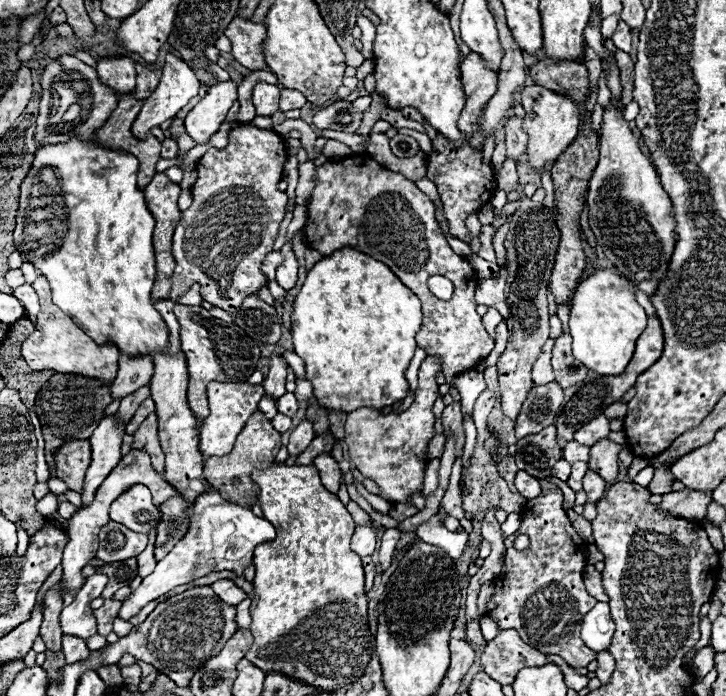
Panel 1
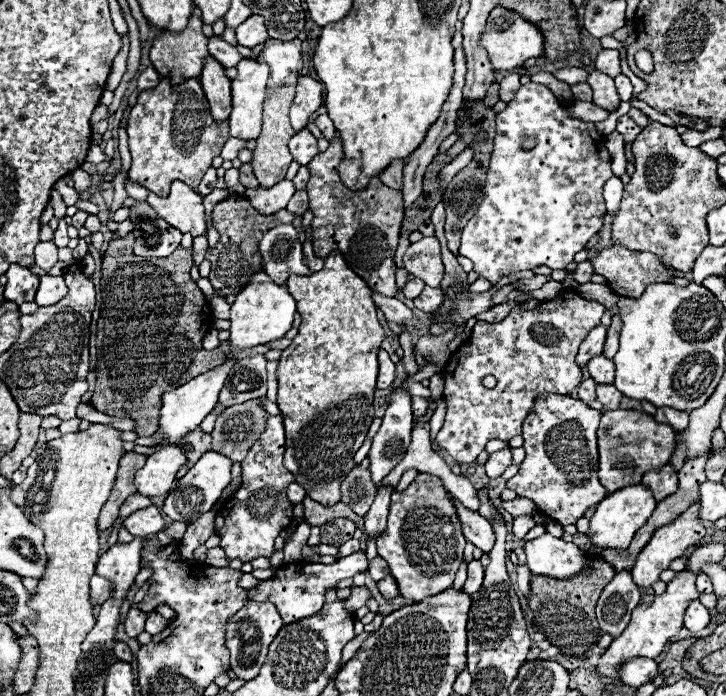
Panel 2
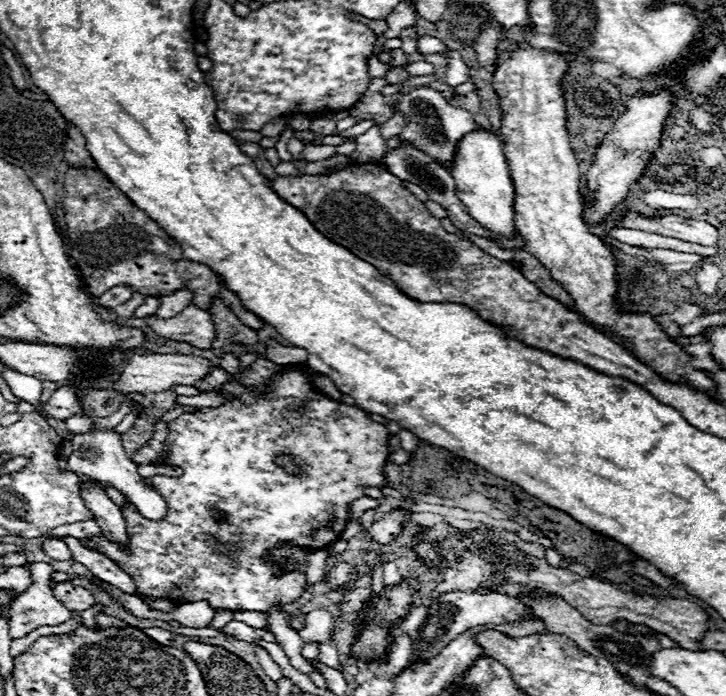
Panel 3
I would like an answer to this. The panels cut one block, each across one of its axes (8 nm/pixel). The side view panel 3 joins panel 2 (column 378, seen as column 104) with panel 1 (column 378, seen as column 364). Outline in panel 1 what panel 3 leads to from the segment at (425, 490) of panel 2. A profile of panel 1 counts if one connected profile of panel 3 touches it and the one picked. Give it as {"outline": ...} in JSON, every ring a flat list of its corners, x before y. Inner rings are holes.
{"outline":[[428,356,420,364,418,372,418,390,412,406,400,414,382,416,378,410,360,408,348,414,346,420,346,438,350,452,350,462,362,472,364,478,374,480,380,486,380,496,392,504,408,502,410,494,418,494,424,482,424,468,426,468,426,448,430,438,434,436,434,414,432,404,438,398,438,384,436,374,442,370,442,362,438,356]]}

